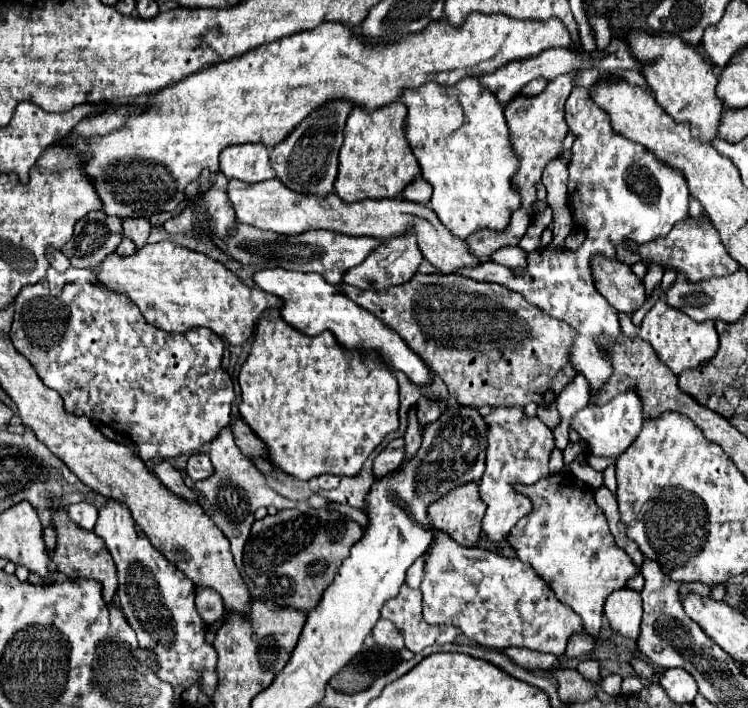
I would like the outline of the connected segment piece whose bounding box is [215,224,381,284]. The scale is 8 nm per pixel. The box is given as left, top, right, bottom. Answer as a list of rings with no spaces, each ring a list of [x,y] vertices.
[[[237,224],[237,234],[229,242],[215,240],[215,244],[243,266],[259,266],[259,268],[287,268],[299,272],[317,272],[329,284],[341,282],[343,274],[361,264],[375,248],[379,248],[381,240],[369,236],[347,236],[329,230],[311,230],[295,236],[283,236],[269,230],[259,230],[249,224]]]

